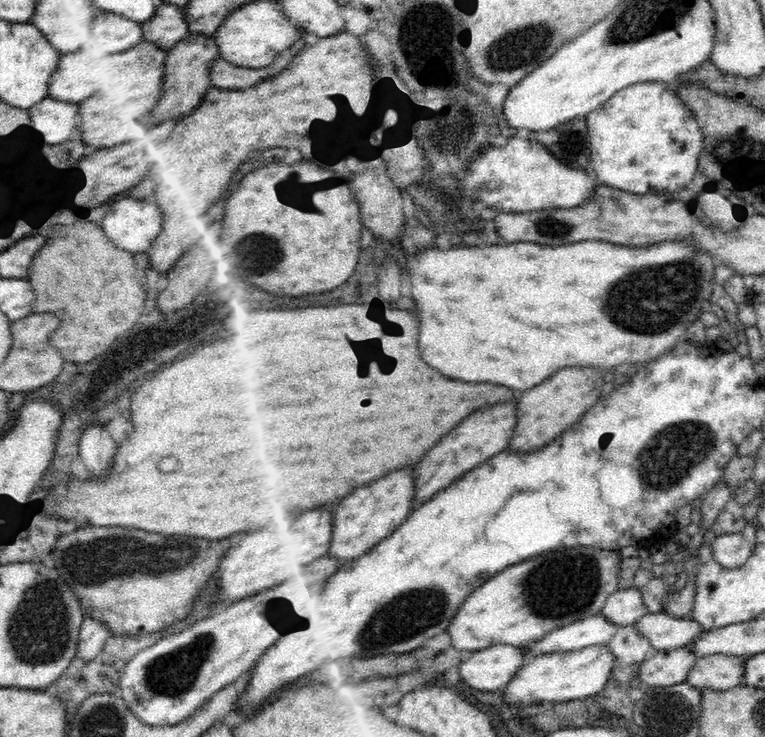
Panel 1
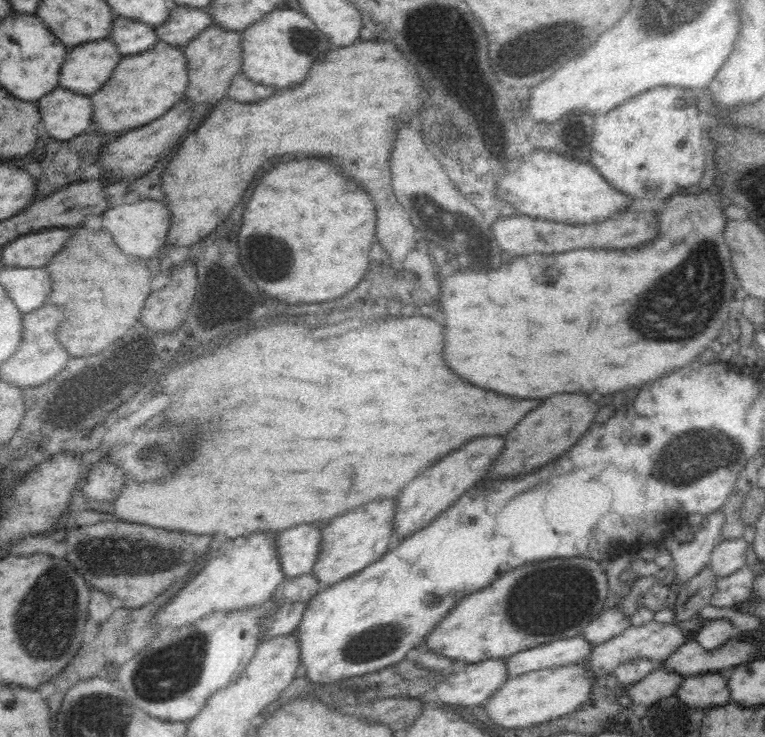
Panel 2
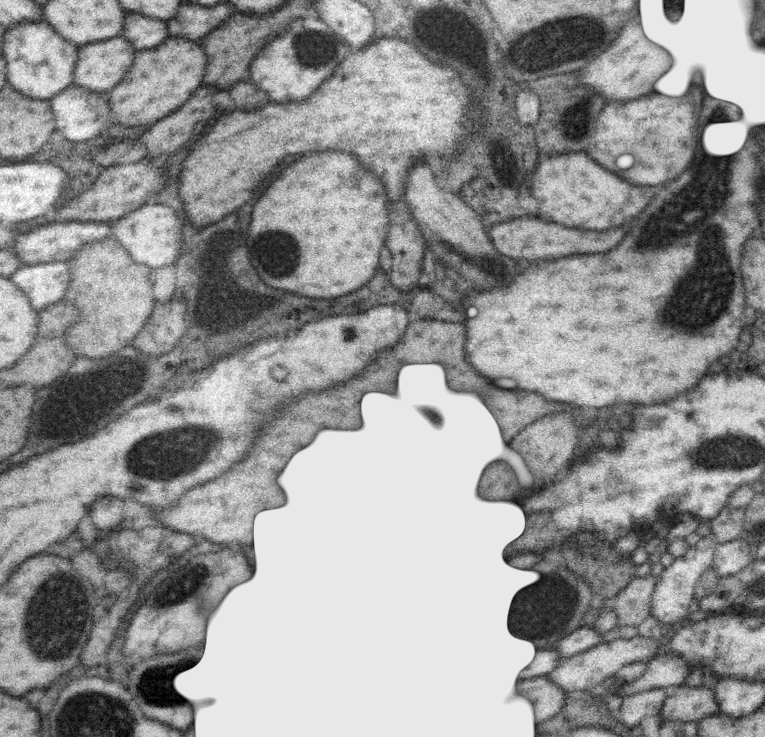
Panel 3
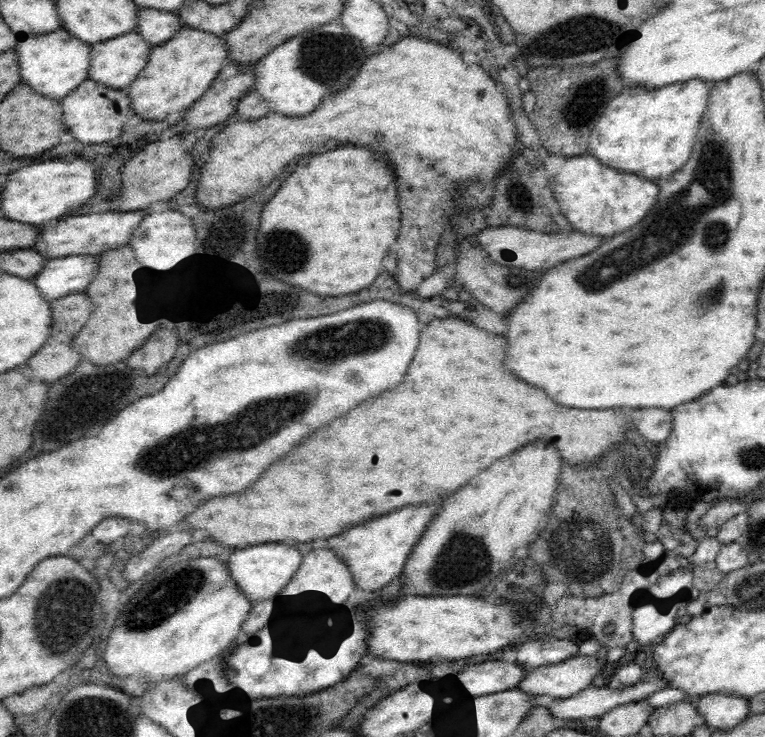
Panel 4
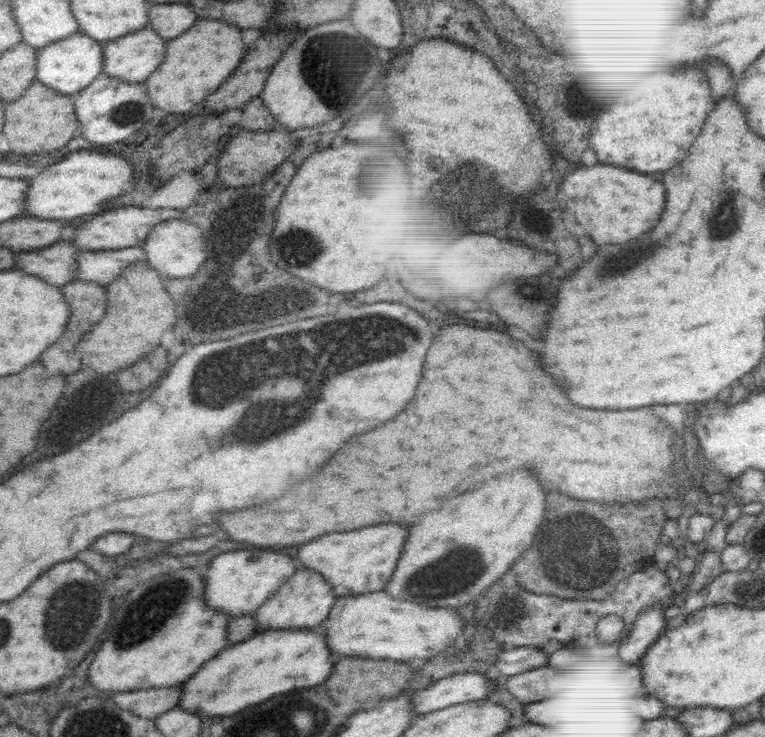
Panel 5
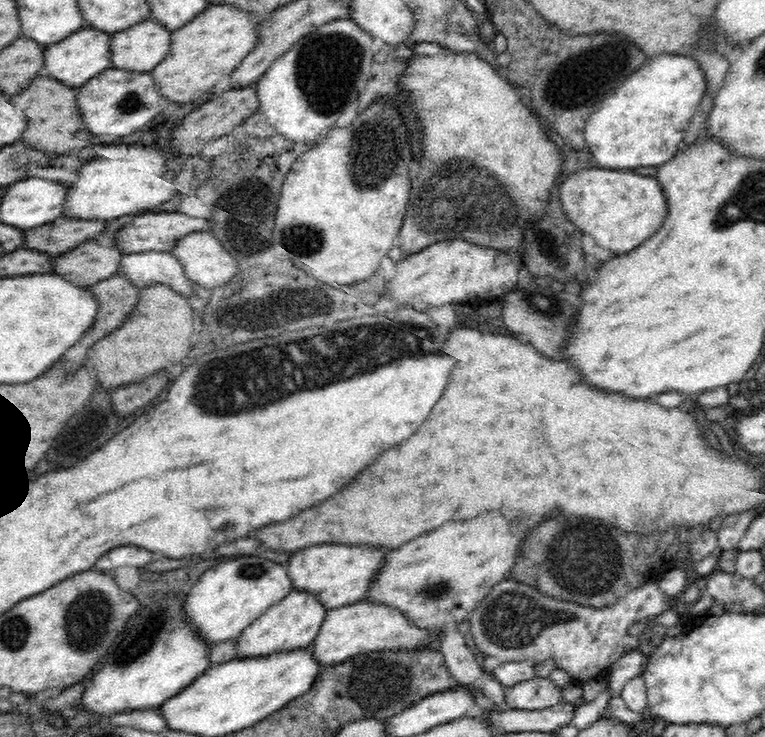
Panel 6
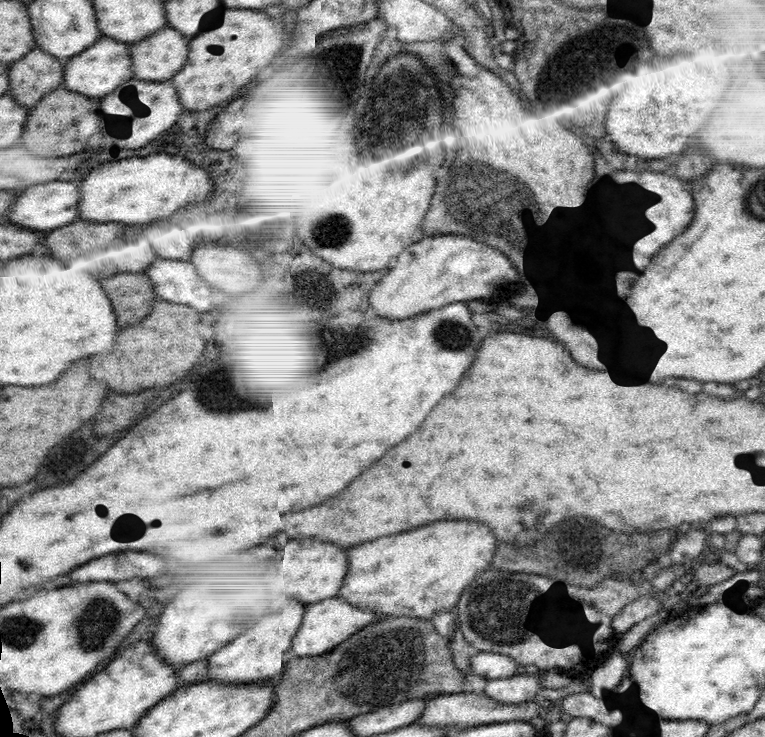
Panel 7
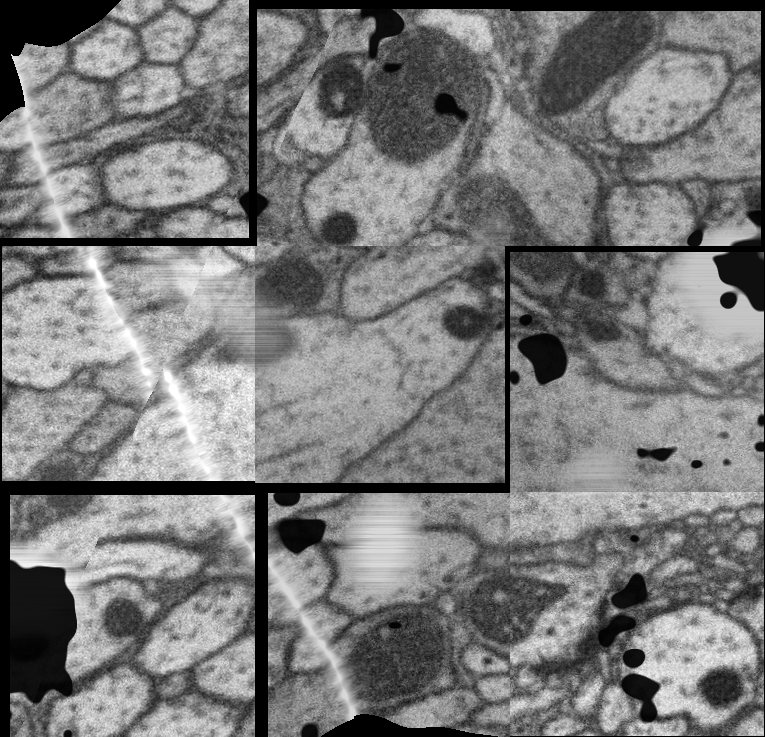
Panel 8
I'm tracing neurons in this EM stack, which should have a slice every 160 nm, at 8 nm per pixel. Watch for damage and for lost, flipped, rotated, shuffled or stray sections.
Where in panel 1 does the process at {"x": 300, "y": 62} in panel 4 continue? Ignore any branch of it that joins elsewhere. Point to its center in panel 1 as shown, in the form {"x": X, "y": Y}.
{"x": 254, "y": 36}

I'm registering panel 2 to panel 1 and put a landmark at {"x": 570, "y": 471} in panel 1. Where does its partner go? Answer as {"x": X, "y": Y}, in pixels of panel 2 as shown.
{"x": 573, "y": 478}

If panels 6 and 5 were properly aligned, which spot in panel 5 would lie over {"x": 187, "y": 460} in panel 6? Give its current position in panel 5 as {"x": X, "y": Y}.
{"x": 178, "y": 456}

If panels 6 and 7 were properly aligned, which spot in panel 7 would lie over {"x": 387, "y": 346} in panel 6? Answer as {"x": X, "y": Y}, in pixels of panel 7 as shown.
{"x": 384, "y": 332}

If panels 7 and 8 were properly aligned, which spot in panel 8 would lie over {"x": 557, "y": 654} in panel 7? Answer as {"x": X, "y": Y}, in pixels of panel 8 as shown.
{"x": 552, "y": 644}

